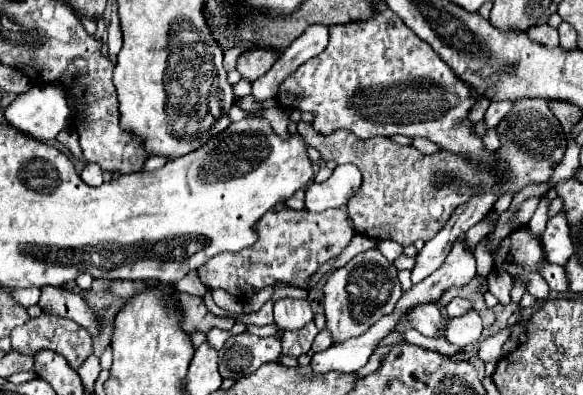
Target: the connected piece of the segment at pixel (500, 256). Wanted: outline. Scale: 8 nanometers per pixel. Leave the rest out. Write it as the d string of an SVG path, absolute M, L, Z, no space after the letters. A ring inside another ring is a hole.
M517 229L513 231L505 241L503 247L493 253L495 259L495 269L507 269L507 273L515 281L525 281L527 283L527 293L537 297L539 301L547 299L549 285L545 279L537 273L537 269L543 265L543 247L541 241L535 239L529 229ZM509 247L509 249L507 249Z

